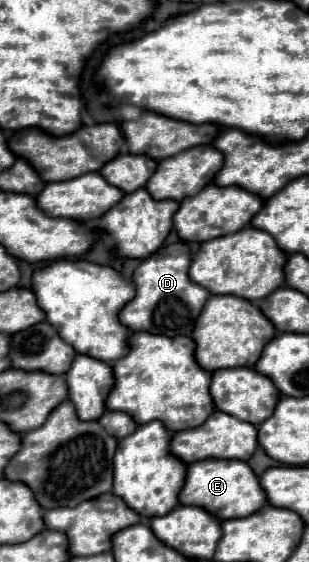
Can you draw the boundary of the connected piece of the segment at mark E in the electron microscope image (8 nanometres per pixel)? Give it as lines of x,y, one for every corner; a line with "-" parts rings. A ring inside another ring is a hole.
207,459
195,461
195,465
187,467
187,477
179,501
183,505
203,507
217,519
225,521
231,517
247,517
255,513
255,509
261,509
267,503
267,493
263,493
259,477
249,467
249,463
239,459

